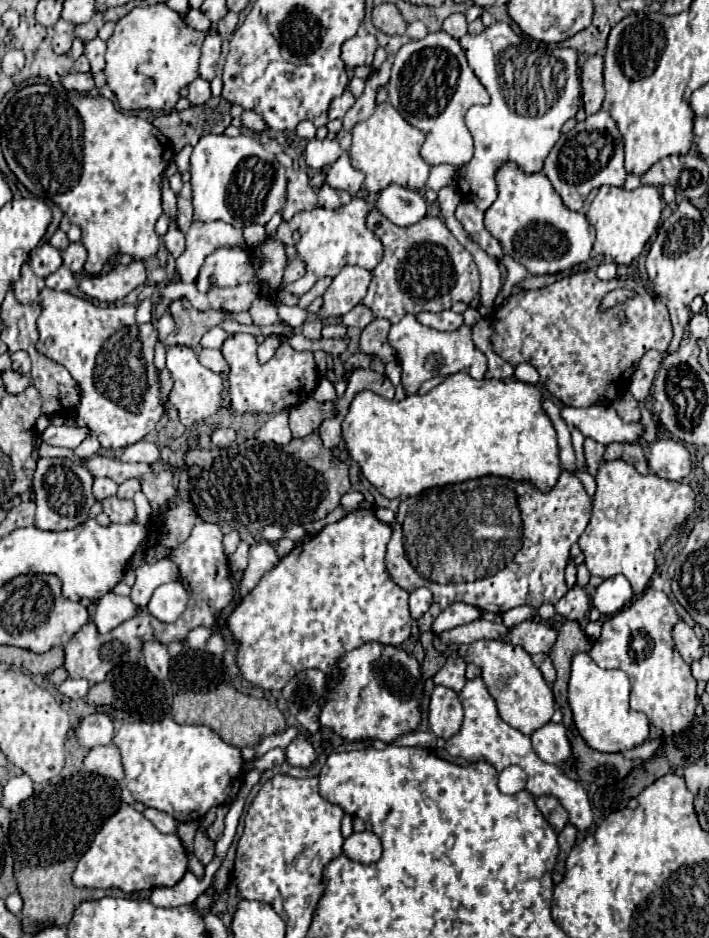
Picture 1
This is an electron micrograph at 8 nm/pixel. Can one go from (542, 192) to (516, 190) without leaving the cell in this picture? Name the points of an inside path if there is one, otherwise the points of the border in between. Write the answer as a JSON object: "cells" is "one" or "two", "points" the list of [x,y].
{"cells":"one","points":[[543,191]]}

